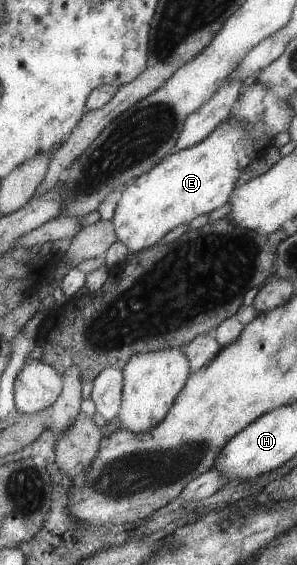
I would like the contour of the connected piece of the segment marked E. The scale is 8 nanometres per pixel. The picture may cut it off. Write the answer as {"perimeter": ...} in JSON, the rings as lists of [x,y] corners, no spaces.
{"perimeter":[[[230,116],[203,142],[171,153],[158,167],[140,176],[117,196],[112,222],[118,241],[130,253],[142,252],[160,243],[168,232],[181,224],[189,224],[194,218],[229,204],[238,176],[270,140],[271,137],[260,145],[254,143],[243,123]]]}

